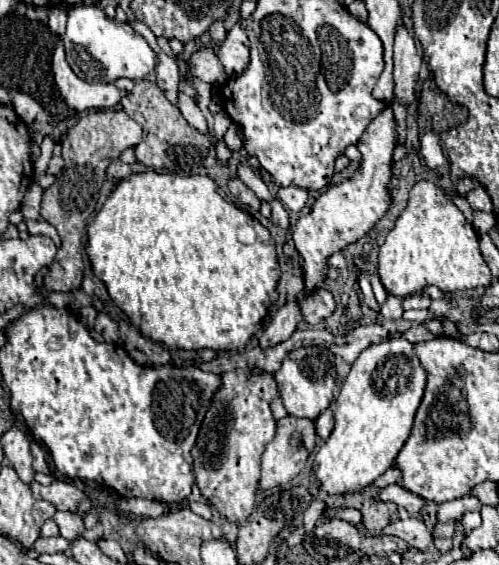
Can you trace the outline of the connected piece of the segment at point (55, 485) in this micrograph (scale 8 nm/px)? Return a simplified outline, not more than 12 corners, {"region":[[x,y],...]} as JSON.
{"region":[[33,481],[37,499],[59,511],[73,511],[85,497],[75,485],[53,481],[47,487]]}

